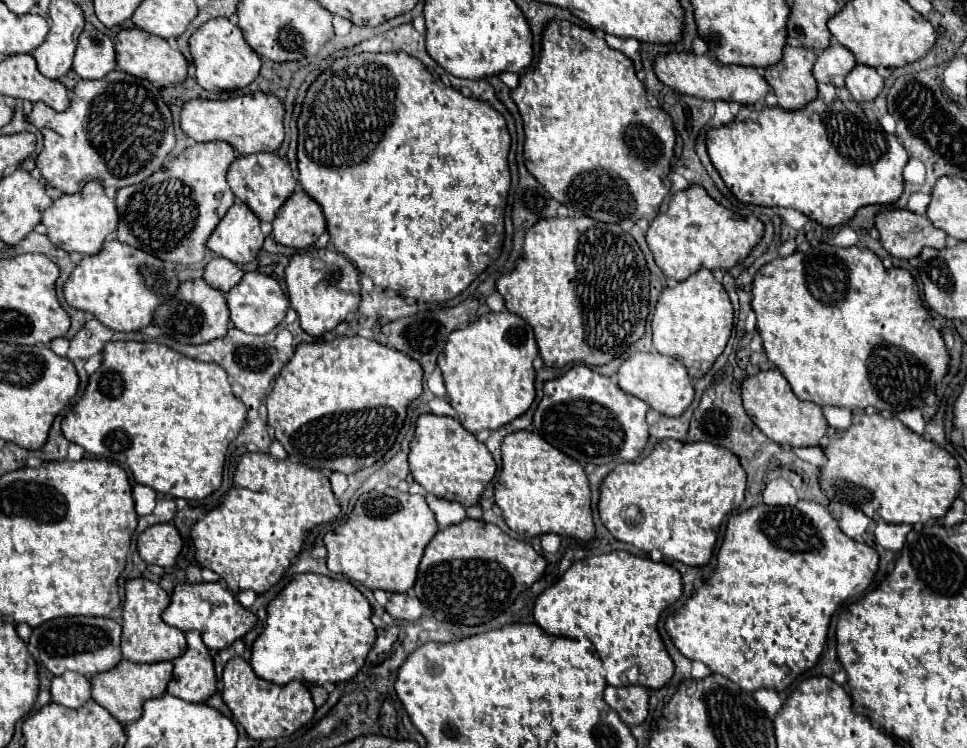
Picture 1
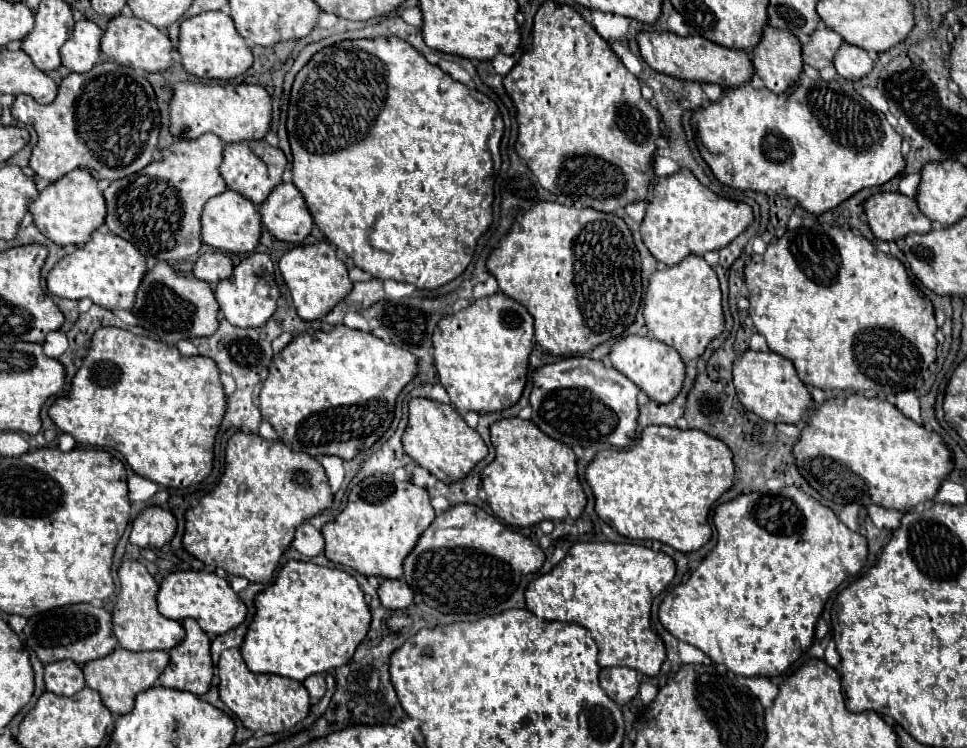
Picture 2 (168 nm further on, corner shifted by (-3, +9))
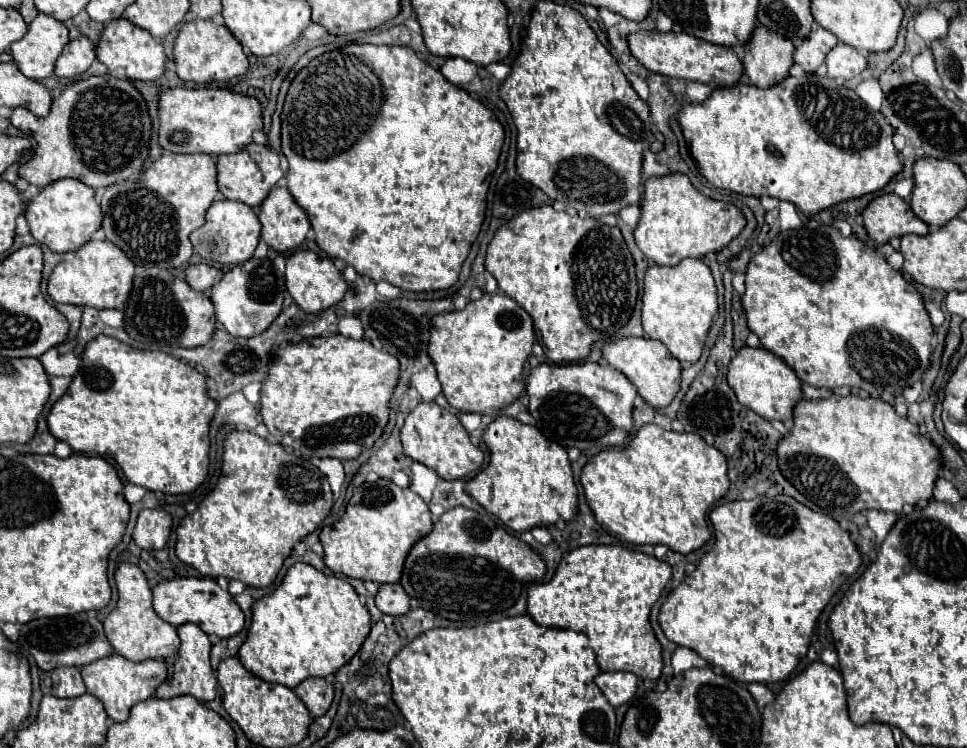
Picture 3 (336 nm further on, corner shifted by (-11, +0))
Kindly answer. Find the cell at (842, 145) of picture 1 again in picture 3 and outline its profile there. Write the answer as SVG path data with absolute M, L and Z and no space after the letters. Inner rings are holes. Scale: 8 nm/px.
M787 77L769 89L743 83L715 89L707 101L685 105L679 113L679 125L691 143L691 155L701 175L709 183L741 195L777 197L797 205L805 215L875 193L903 169L899 151L893 145L893 127L885 117L879 111L867 111L855 91L837 85L829 77Z

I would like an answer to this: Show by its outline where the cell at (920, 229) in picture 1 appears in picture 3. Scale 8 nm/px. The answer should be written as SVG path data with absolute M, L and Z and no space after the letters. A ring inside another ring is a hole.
M895 193L875 197L863 211L863 223L869 237L881 245L889 243L893 237L901 237L907 233L929 233L929 225L913 215L909 203Z

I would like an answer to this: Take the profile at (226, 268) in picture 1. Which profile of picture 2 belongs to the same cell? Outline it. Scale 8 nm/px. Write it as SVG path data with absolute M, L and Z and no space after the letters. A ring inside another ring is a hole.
M205 252L197 258L193 266L193 274L199 280L205 280L211 286L215 286L219 280L225 280L229 278L229 274L233 274L233 262L229 256L221 252Z

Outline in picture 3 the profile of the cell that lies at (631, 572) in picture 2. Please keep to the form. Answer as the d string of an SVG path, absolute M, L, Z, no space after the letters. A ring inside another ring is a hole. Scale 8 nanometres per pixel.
M587 545L567 553L549 583L529 587L527 613L541 627L559 627L585 633L591 641L593 651L597 653L597 663L601 671L629 671L643 679L659 679L663 669L663 653L651 629L649 613L671 577L671 565L651 555L629 551L621 545Z

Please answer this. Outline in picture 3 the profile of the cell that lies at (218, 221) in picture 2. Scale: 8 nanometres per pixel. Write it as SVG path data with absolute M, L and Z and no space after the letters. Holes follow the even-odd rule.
M217 199L205 215L205 225L191 233L191 243L203 259L219 261L225 265L239 265L253 257L259 245L259 237L261 237L261 221L257 219L255 211L249 205L241 201Z

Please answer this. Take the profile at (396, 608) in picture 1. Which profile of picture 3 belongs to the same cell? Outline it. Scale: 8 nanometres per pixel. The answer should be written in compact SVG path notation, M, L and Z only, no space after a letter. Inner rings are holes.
M399 583L381 585L379 593L375 595L375 603L379 611L385 615L393 615L393 617L405 615L411 609L409 601L411 601L409 595L405 595L405 589Z

